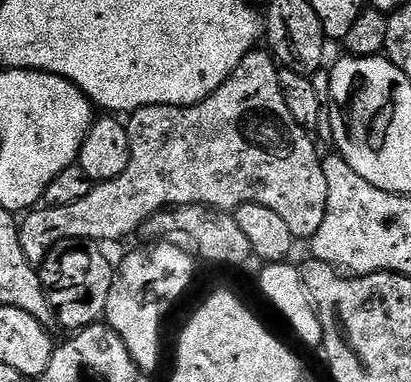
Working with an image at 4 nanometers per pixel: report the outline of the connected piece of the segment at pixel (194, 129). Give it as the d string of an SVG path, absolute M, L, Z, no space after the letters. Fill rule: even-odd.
M253 51L248 57L241 59L241 63L233 71L233 75L229 75L229 79L225 79L225 83L221 83L221 87L217 87L217 91L213 91L213 95L201 99L196 105L150 105L144 109L136 109L134 113L130 114L129 120L126 122L127 134L129 135L129 167L125 167L125 171L121 171L121 175L117 175L117 179L92 184L89 195L85 195L85 199L77 199L77 203L69 203L69 207L53 207L52 209L36 207L22 218L24 221L21 221L19 225L19 239L21 251L25 251L28 261L42 263L47 257L47 252L54 245L67 240L69 237L96 243L119 241L122 237L137 232L138 229L140 232L154 213L161 213L172 207L186 207L188 205L206 205L220 211L233 211L245 203L259 203L276 212L288 224L290 233L297 241L312 239L319 231L326 213L327 182L325 175L322 174L321 153L315 150L315 145L311 142L311 139L313 140L312 134L308 130L302 129L297 123L297 119L293 119L293 115L289 115L289 107L285 107L285 95L281 95L281 83L279 82L280 66L270 52L259 52Z

